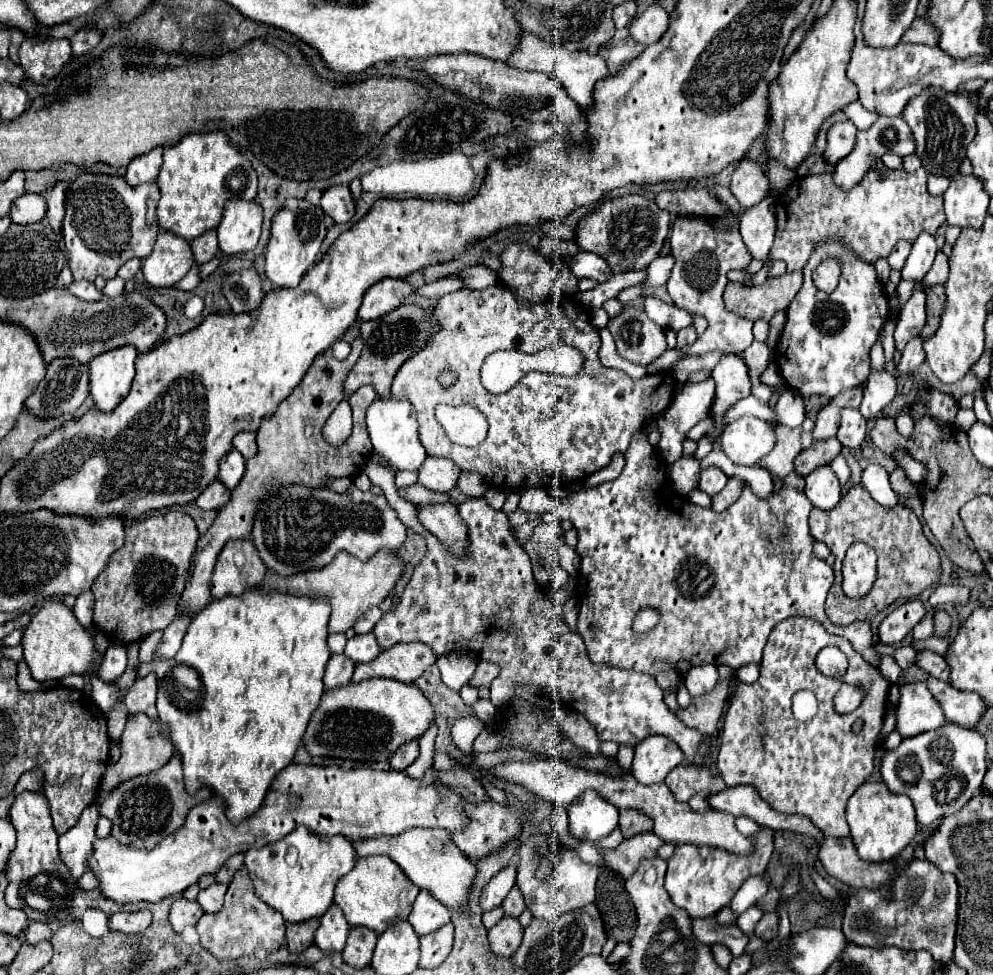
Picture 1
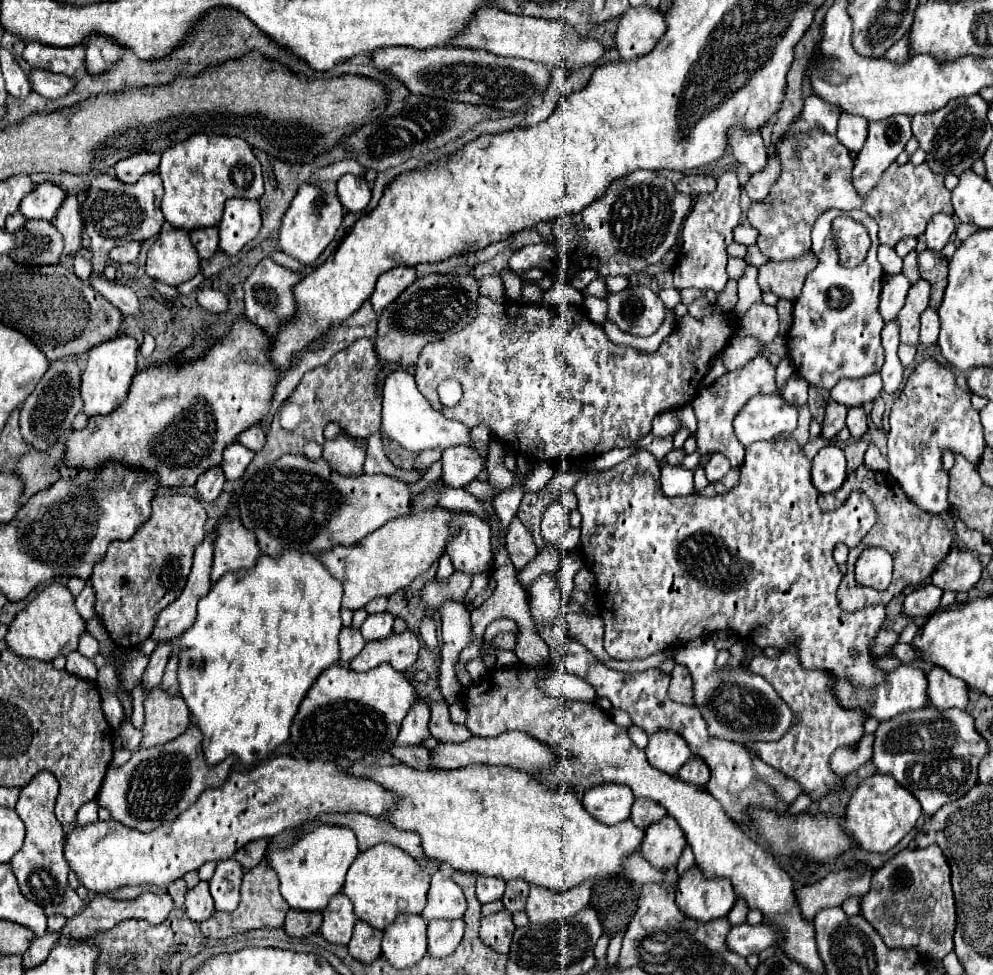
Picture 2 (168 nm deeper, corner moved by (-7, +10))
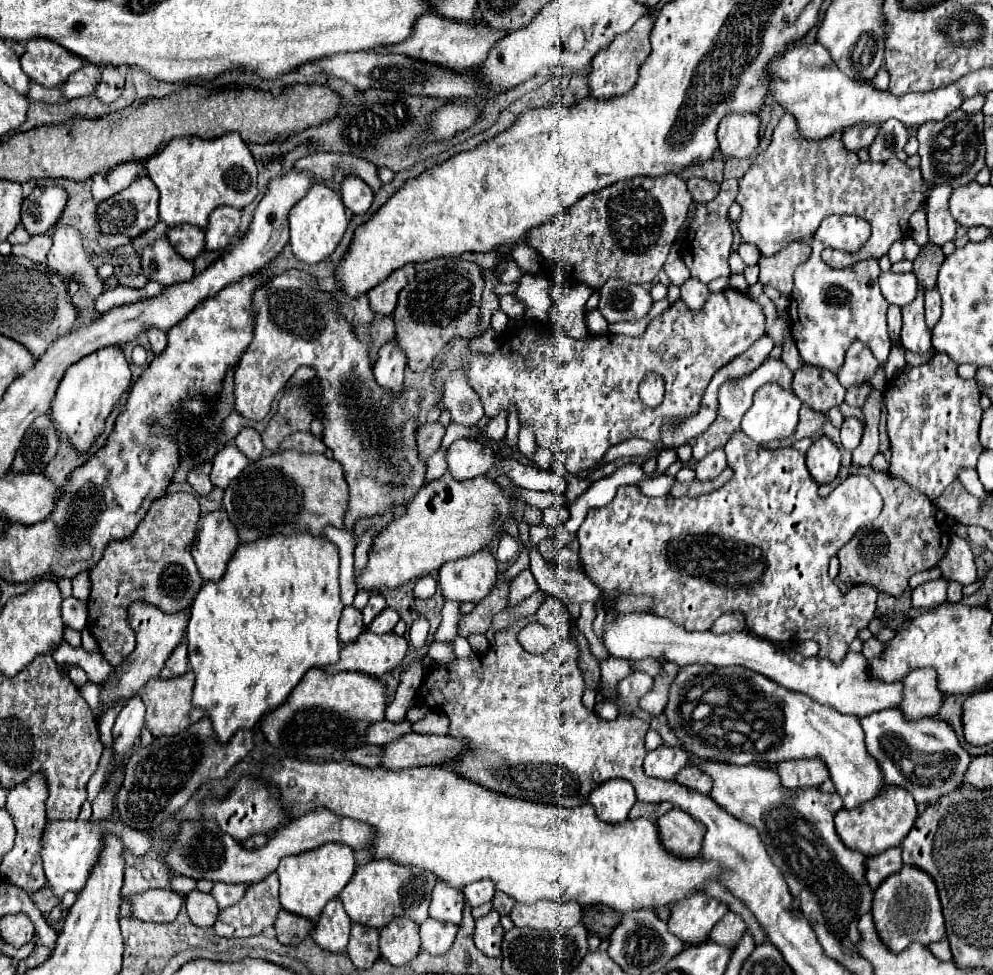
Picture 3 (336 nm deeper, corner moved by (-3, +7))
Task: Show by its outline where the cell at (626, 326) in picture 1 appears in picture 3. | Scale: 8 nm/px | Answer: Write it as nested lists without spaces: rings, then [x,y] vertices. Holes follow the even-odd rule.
[[[610,278],[600,288],[600,302],[598,310],[608,320],[608,324],[614,322],[634,322],[646,316],[650,310],[652,298],[648,288],[630,284],[618,278]]]

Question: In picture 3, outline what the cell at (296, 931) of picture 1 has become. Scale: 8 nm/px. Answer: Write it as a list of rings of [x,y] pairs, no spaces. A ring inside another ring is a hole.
[[[280,910],[274,928],[276,928],[276,938],[278,938],[280,944],[298,946],[310,934],[312,922],[302,918],[302,916],[296,916],[292,912]]]

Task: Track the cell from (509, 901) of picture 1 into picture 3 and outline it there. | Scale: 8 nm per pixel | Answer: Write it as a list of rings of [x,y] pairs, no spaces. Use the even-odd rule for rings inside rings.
[[[496,892],[492,904],[494,904],[494,910],[496,910],[500,916],[506,916],[506,914],[510,914],[510,910],[512,910],[512,906],[514,906],[516,902],[514,902],[508,894],[504,894],[504,892]]]

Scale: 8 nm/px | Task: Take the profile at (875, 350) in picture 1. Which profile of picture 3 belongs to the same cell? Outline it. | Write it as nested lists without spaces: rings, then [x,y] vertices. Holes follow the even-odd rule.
[[[884,272],[880,276],[880,288],[884,298],[890,304],[896,306],[906,306],[908,302],[912,302],[916,298],[918,292],[918,280],[914,276],[914,272],[908,274],[898,274],[898,272]]]

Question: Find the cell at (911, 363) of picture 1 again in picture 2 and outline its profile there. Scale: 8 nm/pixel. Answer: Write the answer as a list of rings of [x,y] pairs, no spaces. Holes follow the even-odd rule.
[[[926,309],[922,313],[922,319],[920,319],[920,345],[936,345],[938,341],[938,327],[940,327],[940,321],[938,321],[938,313],[934,309]]]

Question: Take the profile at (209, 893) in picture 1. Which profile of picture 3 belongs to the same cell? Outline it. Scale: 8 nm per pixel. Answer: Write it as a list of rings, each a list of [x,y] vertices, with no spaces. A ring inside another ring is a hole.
[[[214,882],[212,896],[218,900],[220,910],[236,904],[246,892],[246,884],[224,884],[224,882]]]

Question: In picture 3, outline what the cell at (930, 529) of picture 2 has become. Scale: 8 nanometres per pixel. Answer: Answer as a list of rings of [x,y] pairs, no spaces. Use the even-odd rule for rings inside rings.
[[[842,466],[836,480],[832,480],[830,484],[822,484],[818,494],[822,498],[828,496],[844,478],[854,472],[868,476],[872,484],[876,484],[878,492],[882,494],[884,508],[872,526],[860,528],[854,538],[836,554],[840,560],[838,578],[846,584],[870,584],[880,592],[900,596],[908,588],[908,580],[912,574],[934,568],[946,554],[950,544],[946,514],[940,512],[940,508],[936,508],[936,504],[930,502],[924,492],[912,490],[904,480],[888,472],[876,472],[872,466]]]

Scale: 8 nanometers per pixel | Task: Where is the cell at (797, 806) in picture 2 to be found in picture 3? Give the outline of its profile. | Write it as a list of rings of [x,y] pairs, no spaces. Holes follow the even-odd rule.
[[[690,664],[690,666],[684,666],[680,668],[680,672],[676,674],[676,680],[670,684],[670,694],[668,694],[668,704],[662,712],[668,720],[668,726],[672,728],[672,732],[676,734],[676,738],[680,740],[680,746],[686,748],[686,752],[696,760],[696,762],[702,762],[702,760],[716,760],[716,762],[728,762],[728,764],[768,764],[768,766],[776,766],[778,762],[784,762],[784,760],[792,759],[813,759],[819,758],[824,760],[824,764],[828,766],[830,778],[832,782],[836,784],[836,792],[842,796],[844,800],[844,808],[856,808],[868,800],[872,800],[874,796],[880,794],[880,790],[886,786],[884,782],[884,774],[878,766],[878,762],[874,760],[874,756],[868,754],[866,750],[866,742],[864,742],[864,731],[860,728],[860,722],[856,720],[856,716],[846,716],[846,714],[840,714],[836,712],[834,708],[828,708],[828,706],[822,706],[818,704],[816,700],[812,700],[810,696],[802,694],[802,692],[794,692],[794,690],[788,690],[780,684],[776,684],[774,680],[758,674],[758,672],[750,672],[748,668],[740,668],[740,666],[726,666],[726,668],[720,668],[720,666],[712,666],[712,664]]]

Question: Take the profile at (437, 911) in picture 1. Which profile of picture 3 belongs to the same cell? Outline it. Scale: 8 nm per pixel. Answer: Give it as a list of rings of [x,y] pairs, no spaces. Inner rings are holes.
[[[438,880],[434,892],[432,892],[432,904],[430,904],[430,916],[440,922],[452,922],[460,924],[462,920],[462,908],[464,908],[464,894],[462,890],[450,886],[444,880]]]

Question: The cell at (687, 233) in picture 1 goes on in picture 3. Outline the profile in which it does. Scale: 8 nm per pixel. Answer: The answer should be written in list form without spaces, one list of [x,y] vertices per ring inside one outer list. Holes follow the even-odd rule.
[[[724,180],[720,184],[720,194],[712,202],[698,204],[694,218],[690,220],[682,258],[692,272],[692,278],[698,278],[704,284],[708,284],[720,276],[730,276],[728,256],[730,256],[730,248],[732,248],[732,230],[730,230],[730,222],[728,222],[728,208],[732,206],[736,192],[738,192],[738,180]]]

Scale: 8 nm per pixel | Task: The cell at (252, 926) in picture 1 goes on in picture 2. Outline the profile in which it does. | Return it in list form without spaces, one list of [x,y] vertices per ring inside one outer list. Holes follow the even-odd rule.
[[[260,861],[256,867],[244,873],[240,889],[240,905],[232,913],[214,911],[204,923],[200,923],[200,929],[208,939],[226,939],[236,933],[246,933],[250,929],[278,929],[284,925],[288,909],[290,909],[288,903],[282,899],[278,891],[276,871],[266,861]]]

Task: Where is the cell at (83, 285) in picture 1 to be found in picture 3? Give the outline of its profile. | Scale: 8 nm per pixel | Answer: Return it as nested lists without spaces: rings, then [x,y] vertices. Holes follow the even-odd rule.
[[[148,330],[148,340],[150,340],[150,346],[154,350],[154,354],[162,354],[166,344],[168,344],[168,338],[166,338],[166,332],[160,332],[160,330]]]

